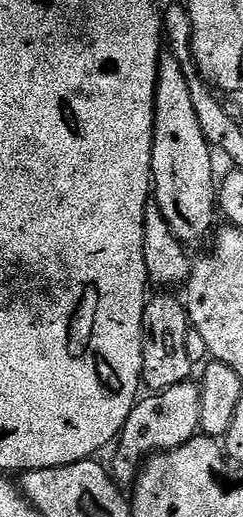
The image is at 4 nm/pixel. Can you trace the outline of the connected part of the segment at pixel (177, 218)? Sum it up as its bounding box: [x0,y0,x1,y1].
[151,53,218,248]

